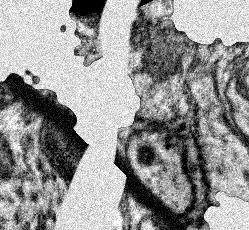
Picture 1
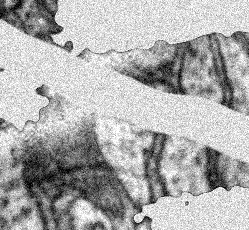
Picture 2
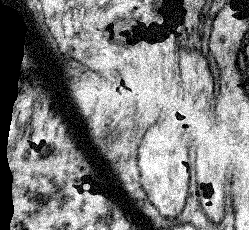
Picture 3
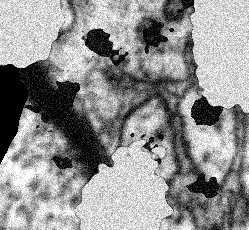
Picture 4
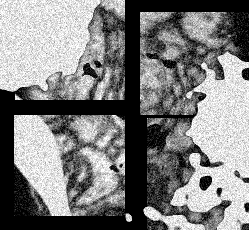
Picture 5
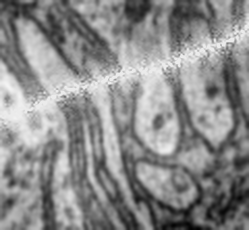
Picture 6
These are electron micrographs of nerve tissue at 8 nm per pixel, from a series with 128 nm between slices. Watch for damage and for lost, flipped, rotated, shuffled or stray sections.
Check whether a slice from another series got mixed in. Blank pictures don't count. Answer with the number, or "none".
5

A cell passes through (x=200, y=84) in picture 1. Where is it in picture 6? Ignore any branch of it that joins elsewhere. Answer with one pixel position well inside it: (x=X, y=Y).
(x=203, y=86)

